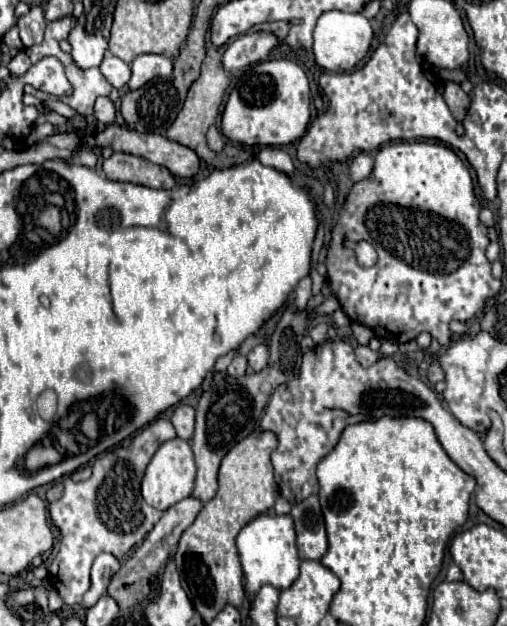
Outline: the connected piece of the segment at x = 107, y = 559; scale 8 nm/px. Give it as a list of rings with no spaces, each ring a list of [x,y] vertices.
[[[100,554],[94,564],[92,564],[92,586],[90,590],[84,594],[84,600],[82,600],[82,608],[92,608],[98,598],[106,592],[112,576],[116,574],[116,570],[120,568],[120,560],[112,554]]]

